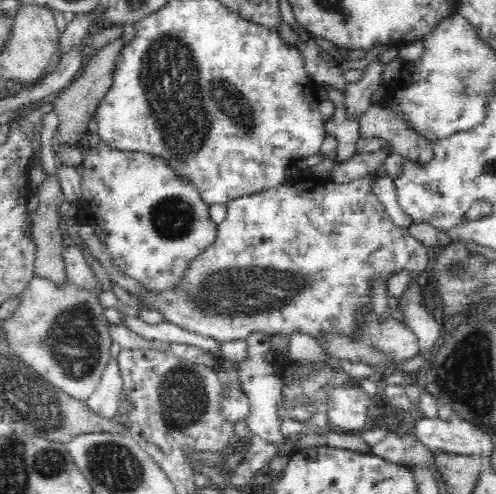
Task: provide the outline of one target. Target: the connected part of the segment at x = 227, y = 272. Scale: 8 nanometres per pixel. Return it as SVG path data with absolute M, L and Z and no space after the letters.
M383 166L378 171L375 171L374 175L348 184L334 184L330 181L327 184L314 184L314 182L298 182L298 184L290 184L290 186L282 184L259 194L252 194L251 196L244 196L243 198L229 201L226 204L228 207L227 217L216 226L215 242L211 246L204 248L196 258L192 258L191 262L187 263L186 271L183 272L183 275L173 287L166 287L163 290L149 290L141 286L141 283L134 280L134 278L130 278L130 276L120 271L111 260L111 257L105 255L108 253L107 247L100 242L90 226L80 224L80 230L78 230L78 235L80 236L77 242L84 242L86 244L90 254L102 264L113 283L118 283L120 288L124 288L128 292L138 292L146 304L154 304L164 314L164 321L168 320L168 322L178 326L180 329L186 330L186 332L198 333L202 337L208 336L208 339L214 339L221 343L246 340L247 336L252 334L252 332L262 332L268 336L278 336L279 334L279 336L286 338L292 338L294 334L298 333L309 334L316 338L319 344L324 344L324 339L322 338L326 338L326 336L340 336L354 342L364 342L364 336L366 336L366 334L362 334L364 316L375 313L373 312L375 301L375 298L373 298L375 296L374 286L380 284L380 282L381 284L386 284L386 281L392 276L392 272L410 270L416 276L416 274L420 274L428 266L428 247L414 239L409 234L408 228L396 227L391 218L388 217L388 214L386 214L384 207L382 207L376 195L374 195L372 184L380 176L380 172L384 171L385 168Z

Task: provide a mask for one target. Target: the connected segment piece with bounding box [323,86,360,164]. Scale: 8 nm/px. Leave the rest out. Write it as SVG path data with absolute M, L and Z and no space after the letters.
M331 86L323 87L326 87L328 99L335 109L332 118L325 123L324 129L327 134L333 135L337 140L335 163L340 164L355 154L356 142L360 138L359 120L348 114L344 93Z

